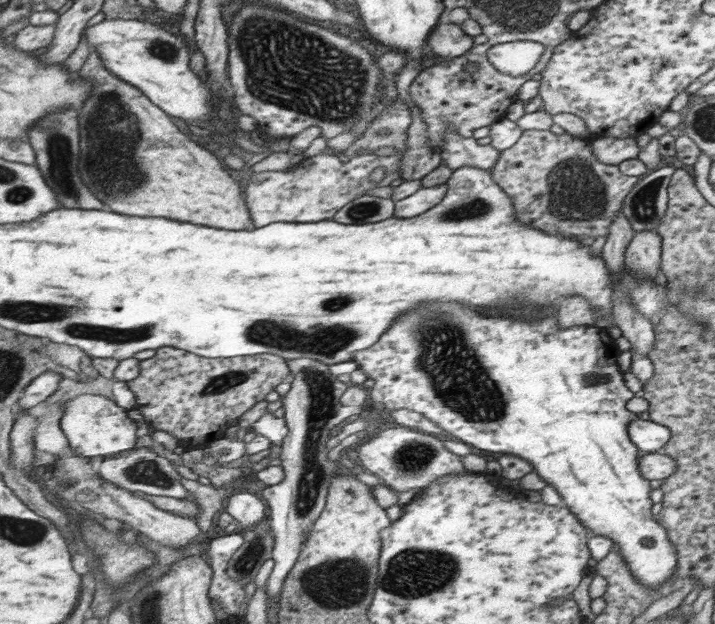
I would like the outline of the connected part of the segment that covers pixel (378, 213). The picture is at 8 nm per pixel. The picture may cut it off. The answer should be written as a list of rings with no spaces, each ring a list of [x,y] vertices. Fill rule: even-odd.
[[[362,195],[351,200],[333,217],[339,224],[371,224],[394,217],[395,201]]]

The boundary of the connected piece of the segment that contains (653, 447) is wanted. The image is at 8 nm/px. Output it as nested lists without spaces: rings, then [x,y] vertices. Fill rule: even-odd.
[[[636,418],[629,428],[630,438],[638,445],[638,450],[645,453],[656,453],[671,439],[672,428],[656,424],[652,420]]]

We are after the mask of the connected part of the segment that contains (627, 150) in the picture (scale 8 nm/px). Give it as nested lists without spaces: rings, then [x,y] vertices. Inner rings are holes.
[[[597,136],[592,148],[600,163],[614,166],[638,157],[641,151],[636,138],[612,138],[611,136]]]

